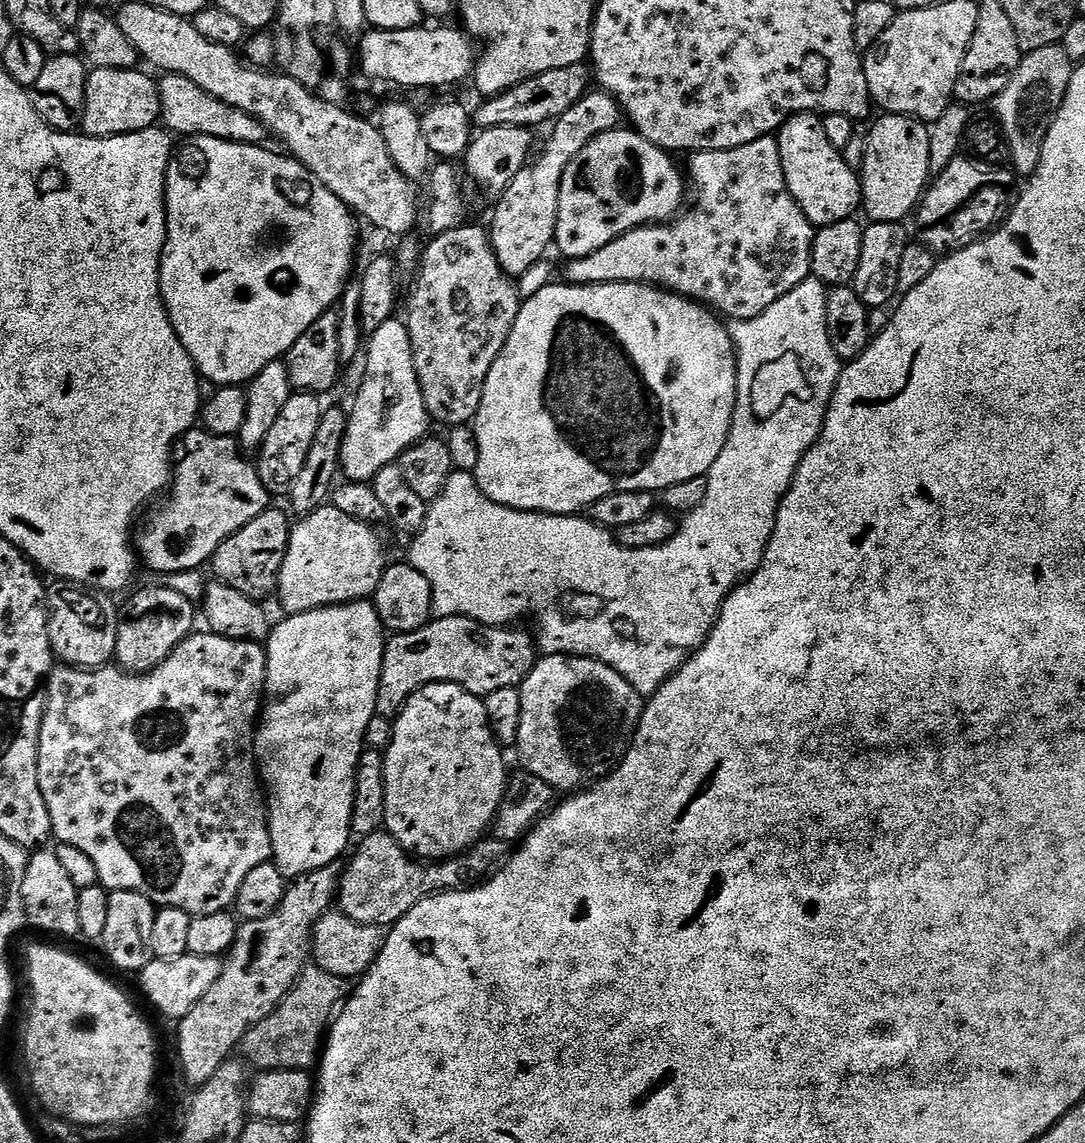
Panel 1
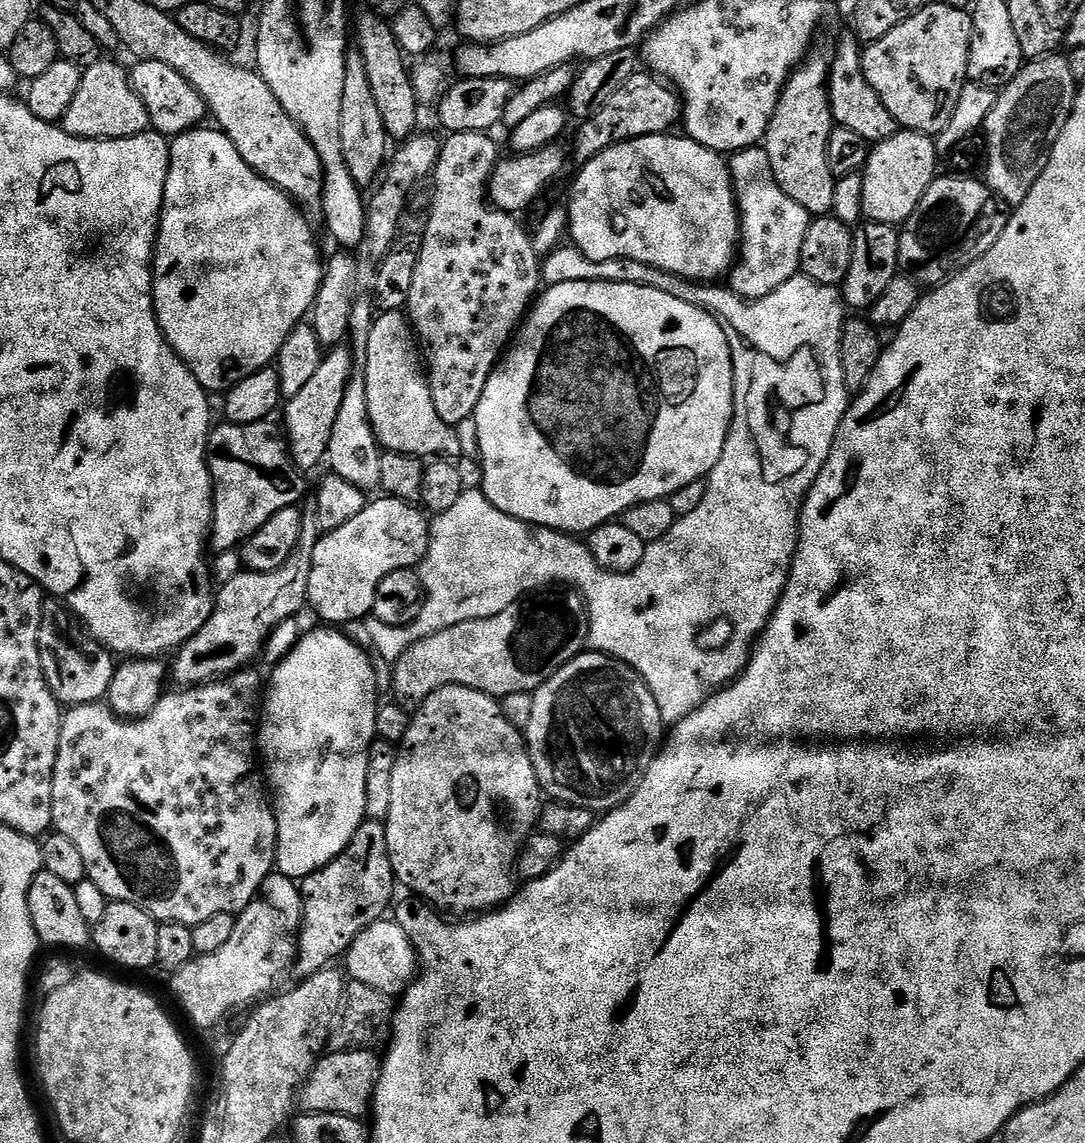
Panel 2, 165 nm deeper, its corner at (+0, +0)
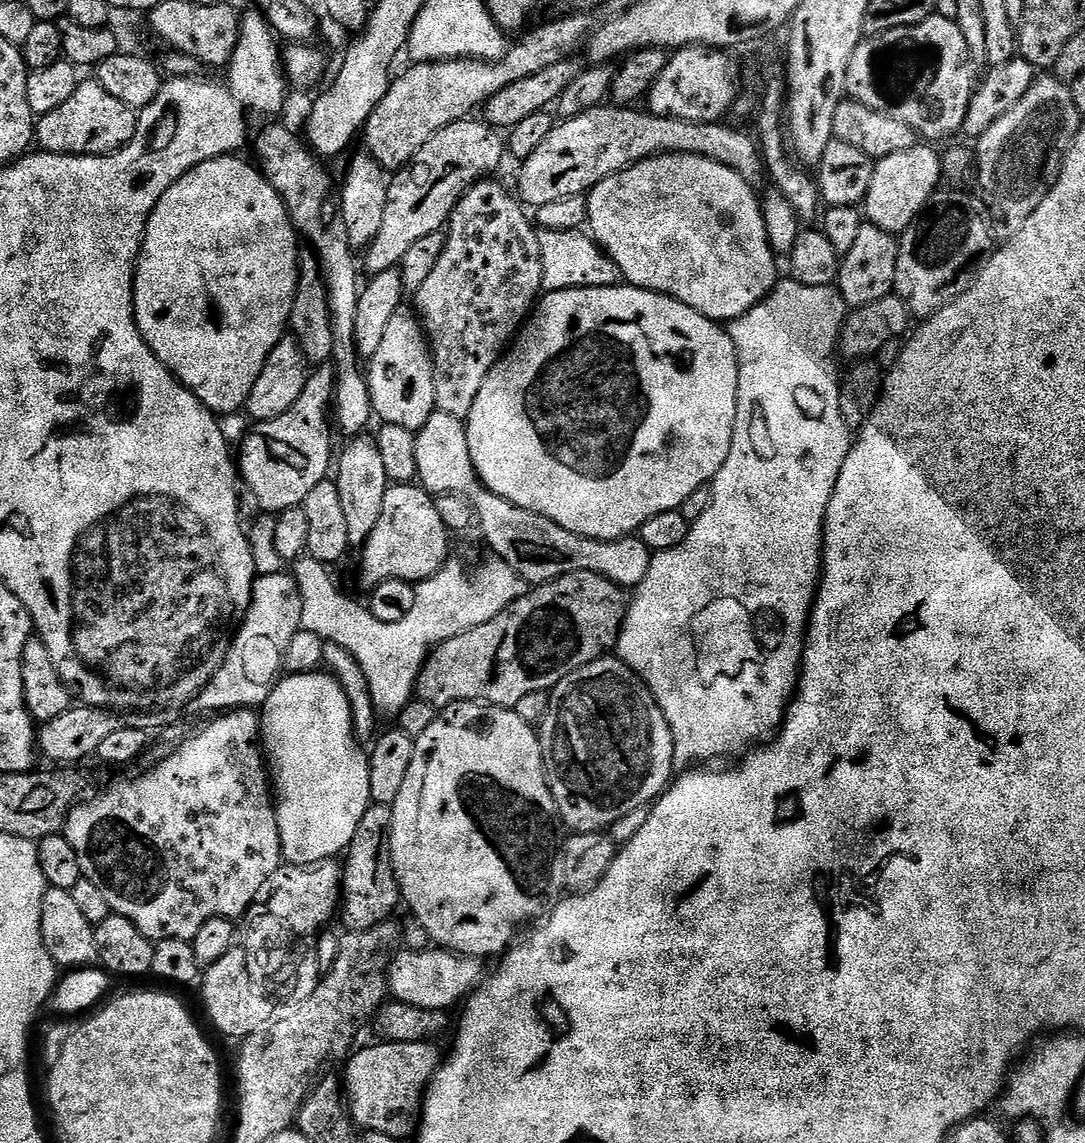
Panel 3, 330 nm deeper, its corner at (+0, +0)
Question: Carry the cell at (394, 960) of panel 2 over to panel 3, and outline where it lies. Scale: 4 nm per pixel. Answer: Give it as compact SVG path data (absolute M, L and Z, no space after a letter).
M429 946L421 952L399 952L391 957L387 970L389 993L403 1004L422 1006L422 1010L452 1010L456 1003L467 1001L486 975L483 959L457 955L439 946Z

